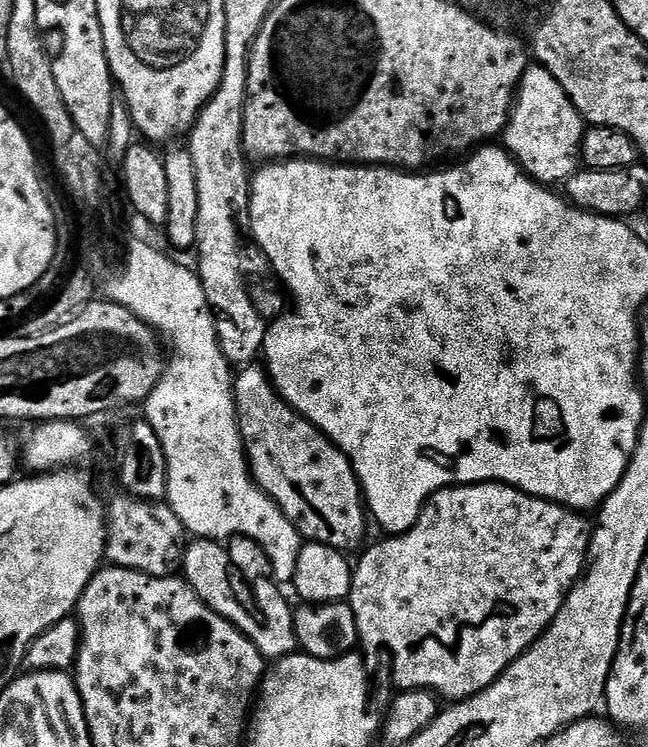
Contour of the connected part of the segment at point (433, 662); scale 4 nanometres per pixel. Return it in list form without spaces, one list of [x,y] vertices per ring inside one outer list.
[[[499,482],[461,484],[436,492],[420,511],[418,522],[411,530],[400,536],[380,538],[384,540],[378,541],[373,548],[365,547],[364,557],[355,561],[350,603],[356,615],[361,641],[381,644],[392,655],[392,676],[396,679],[397,689],[426,688],[429,692],[435,692],[437,697],[444,699],[445,696],[448,702],[459,702],[469,696],[477,696],[479,692],[489,688],[552,625],[552,620],[563,606],[568,593],[585,571],[590,524],[584,519],[581,513],[569,510],[563,504],[553,504],[551,500],[529,496],[519,488]]]

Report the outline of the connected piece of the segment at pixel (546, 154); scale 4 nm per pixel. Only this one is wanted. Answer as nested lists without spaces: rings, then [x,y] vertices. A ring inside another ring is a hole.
[[[536,71],[525,72],[520,80],[502,144],[533,180],[545,186],[560,186],[581,167],[580,143],[584,141],[586,121],[566,90],[548,72]]]

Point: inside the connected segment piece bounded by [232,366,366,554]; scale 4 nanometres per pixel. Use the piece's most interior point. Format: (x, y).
(305, 474)

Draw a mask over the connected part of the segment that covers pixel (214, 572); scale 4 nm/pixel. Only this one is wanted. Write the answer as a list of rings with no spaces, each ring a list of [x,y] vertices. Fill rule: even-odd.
[[[193,539],[184,550],[183,579],[200,595],[200,601],[206,607],[229,620],[269,661],[293,655],[298,648],[294,608],[280,593],[281,585],[267,575],[248,580],[247,574],[232,561],[231,554],[224,548],[227,547],[215,540]]]

